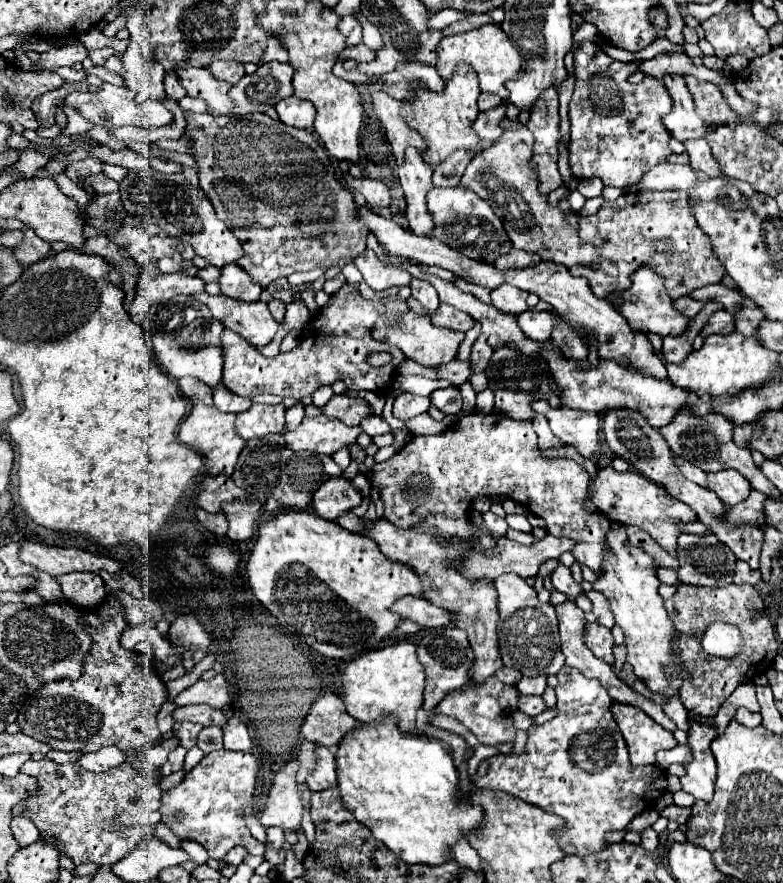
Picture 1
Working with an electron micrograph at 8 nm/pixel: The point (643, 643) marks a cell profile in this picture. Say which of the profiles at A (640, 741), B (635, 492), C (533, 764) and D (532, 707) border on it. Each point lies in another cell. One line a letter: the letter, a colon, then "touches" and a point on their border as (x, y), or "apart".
A: apart
B: touches (617, 521)
C: apart
D: apart

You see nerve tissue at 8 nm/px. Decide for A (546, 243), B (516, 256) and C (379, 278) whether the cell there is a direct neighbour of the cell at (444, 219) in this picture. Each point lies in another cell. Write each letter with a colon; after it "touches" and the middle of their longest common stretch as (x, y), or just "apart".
A: touches (491, 209)
B: touches (502, 255)
C: apart

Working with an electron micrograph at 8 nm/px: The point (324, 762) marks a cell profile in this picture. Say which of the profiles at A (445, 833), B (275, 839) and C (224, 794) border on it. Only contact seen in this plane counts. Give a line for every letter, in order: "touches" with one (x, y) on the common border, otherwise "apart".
A: touches (335, 769)
B: apart
C: apart

